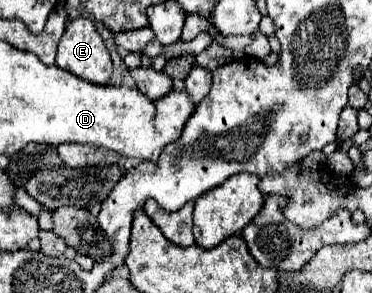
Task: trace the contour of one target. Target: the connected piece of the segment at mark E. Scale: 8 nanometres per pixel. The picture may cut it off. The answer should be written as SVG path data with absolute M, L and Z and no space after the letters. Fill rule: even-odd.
M85 17L71 19L59 41L57 67L91 83L109 83L111 57L93 23Z

